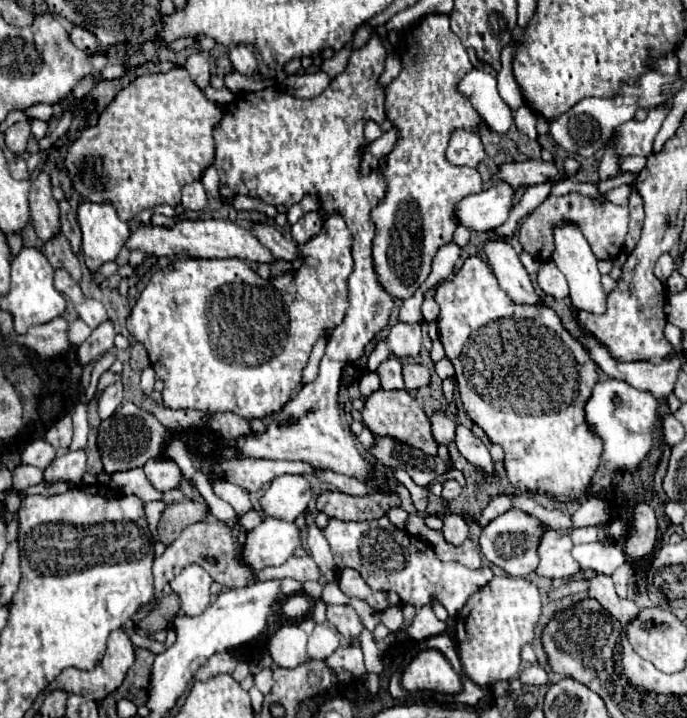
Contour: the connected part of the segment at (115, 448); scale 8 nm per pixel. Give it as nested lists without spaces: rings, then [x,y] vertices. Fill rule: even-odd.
[[[125,403],[123,405],[123,413],[115,413],[109,419],[103,419],[99,425],[99,453],[103,459],[103,467],[107,473],[115,473],[115,471],[127,471],[133,467],[143,467],[151,457],[161,455],[161,423],[147,413],[145,409],[133,405],[133,403]]]

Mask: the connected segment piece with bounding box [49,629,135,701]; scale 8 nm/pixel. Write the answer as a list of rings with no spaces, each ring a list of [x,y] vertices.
[[[111,631],[109,633],[109,639],[107,639],[107,653],[103,657],[103,661],[95,667],[95,671],[91,673],[79,673],[75,667],[67,667],[59,673],[59,677],[49,683],[49,689],[63,689],[67,693],[81,693],[93,701],[101,701],[105,699],[109,693],[113,693],[121,683],[123,683],[123,677],[127,673],[127,669],[133,665],[135,661],[135,655],[133,655],[133,645],[131,645],[131,639],[121,631]]]

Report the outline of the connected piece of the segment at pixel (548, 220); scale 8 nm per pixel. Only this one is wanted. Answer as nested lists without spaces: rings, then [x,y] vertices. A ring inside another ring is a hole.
[[[569,193],[569,195],[561,195],[561,197],[549,195],[533,213],[529,213],[519,223],[517,241],[521,243],[523,251],[527,251],[537,261],[549,261],[553,255],[553,223],[557,223],[559,219],[575,221],[581,227],[581,231],[583,231],[585,239],[589,241],[597,259],[615,259],[621,253],[623,243],[625,243],[627,225],[629,225],[629,207],[621,207],[621,205],[613,205],[613,203],[595,205],[591,197],[585,197],[579,193]]]

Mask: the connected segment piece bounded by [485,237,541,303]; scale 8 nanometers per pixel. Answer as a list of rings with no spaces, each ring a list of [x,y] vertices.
[[[491,237],[485,241],[485,255],[491,263],[491,269],[503,287],[503,291],[515,303],[541,303],[541,297],[535,293],[525,267],[519,261],[517,251],[503,237]]]

